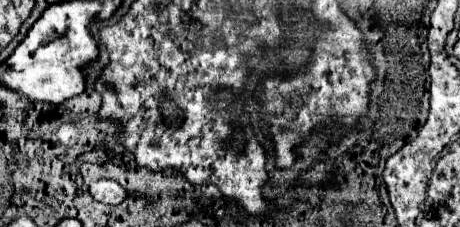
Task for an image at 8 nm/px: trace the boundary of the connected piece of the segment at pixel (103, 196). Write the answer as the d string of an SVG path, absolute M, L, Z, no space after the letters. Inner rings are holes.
M98 180L90 184L90 194L94 196L94 200L102 204L118 206L128 196L128 190L114 180Z

